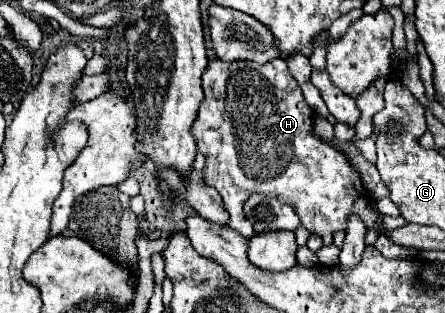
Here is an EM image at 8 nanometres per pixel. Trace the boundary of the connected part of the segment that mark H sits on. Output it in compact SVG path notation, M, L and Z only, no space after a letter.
M213 58L203 74L203 90L205 100L201 102L191 132L195 136L197 150L203 152L207 158L203 168L205 184L213 186L221 194L225 210L231 216L229 228L235 228L246 239L254 235L253 226L243 213L243 205L249 194L265 194L277 198L283 204L291 204L291 208L301 218L301 224L311 234L319 234L325 246L333 242L333 234L337 230L345 230L345 220L349 212L357 212L361 220L365 220L367 228L377 222L379 212L371 208L359 172L349 164L345 154L337 152L331 144L325 144L313 134L313 110L305 102L301 88L289 74L287 62L283 58L275 58L267 64L223 64L221 60Z

